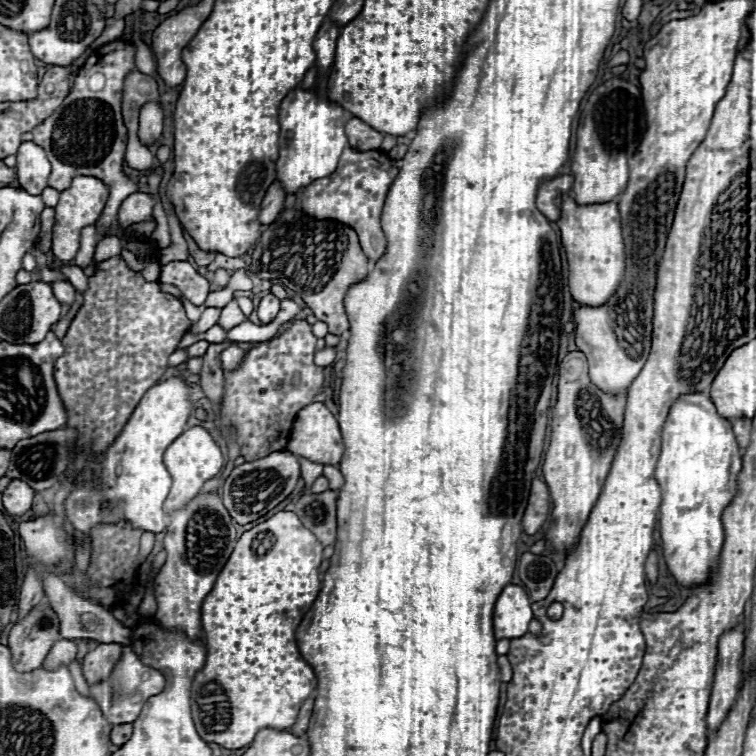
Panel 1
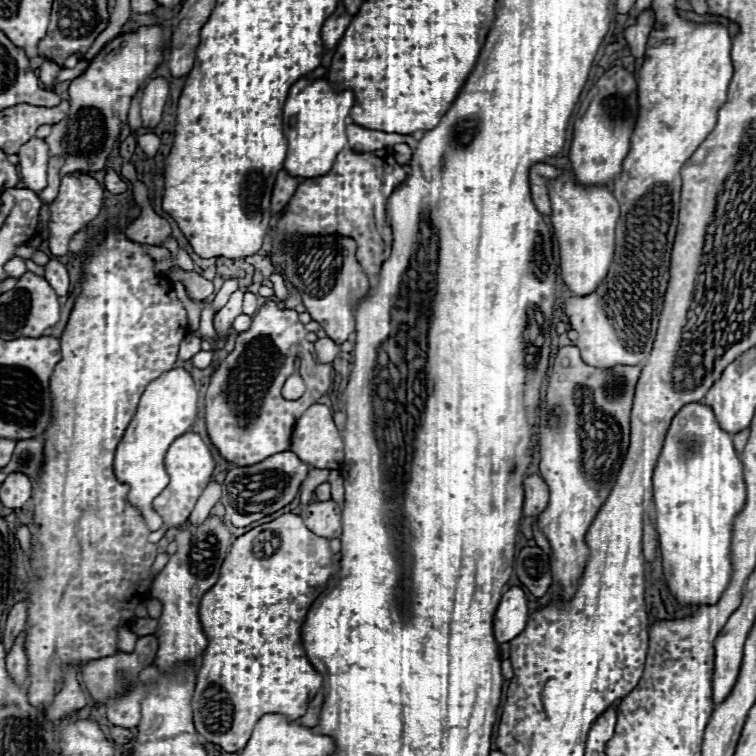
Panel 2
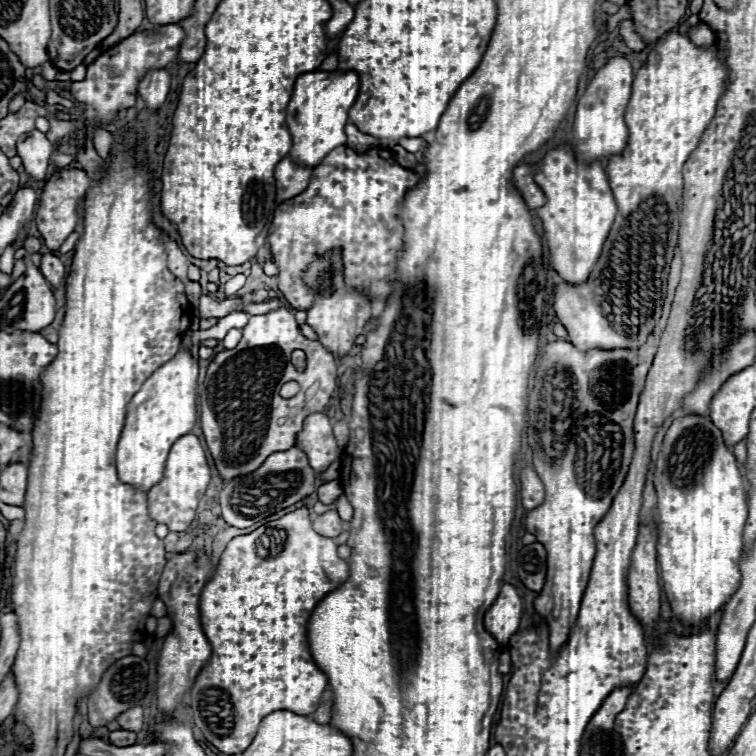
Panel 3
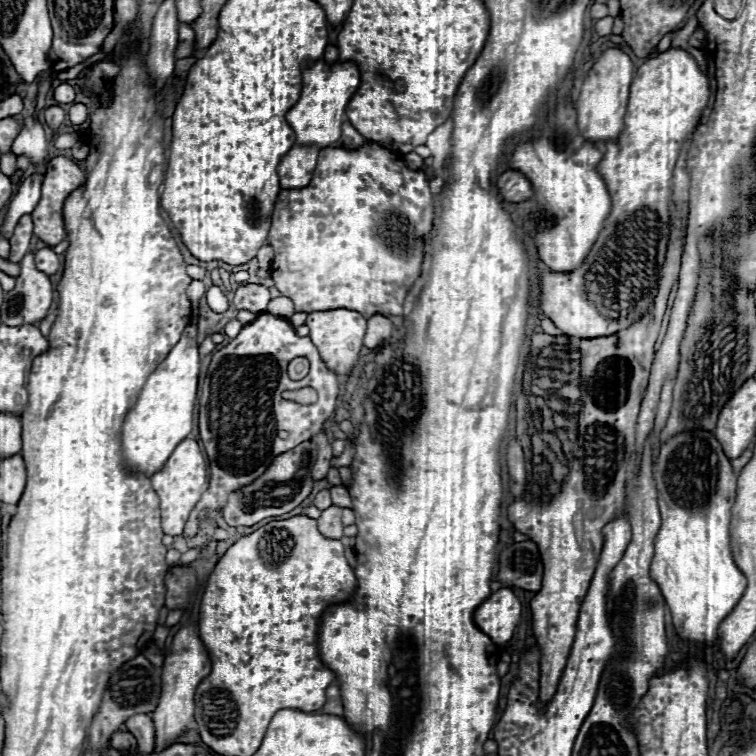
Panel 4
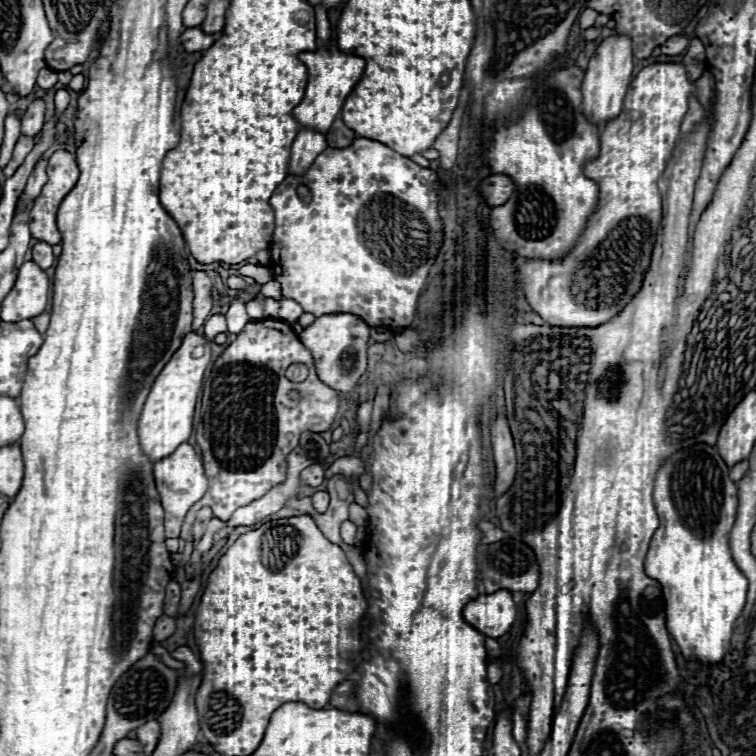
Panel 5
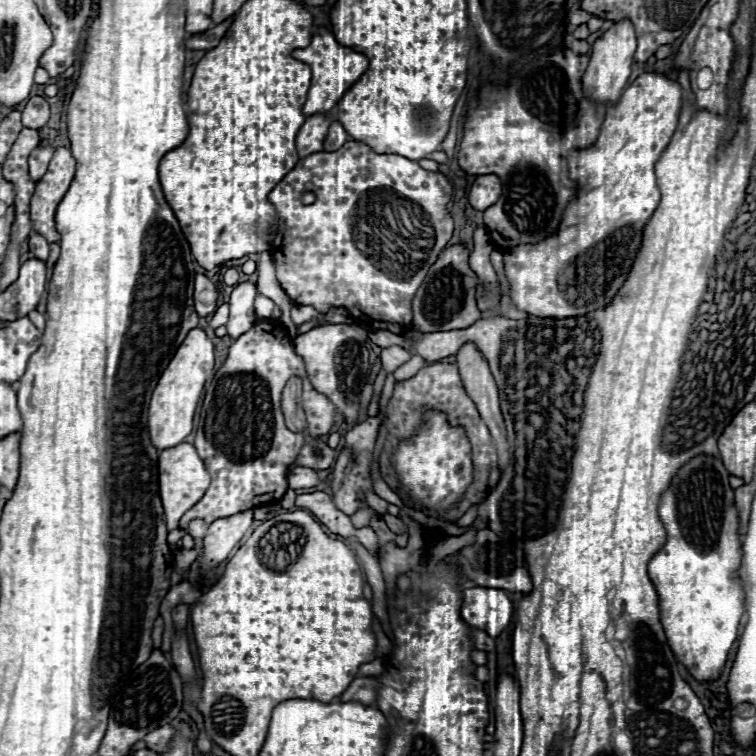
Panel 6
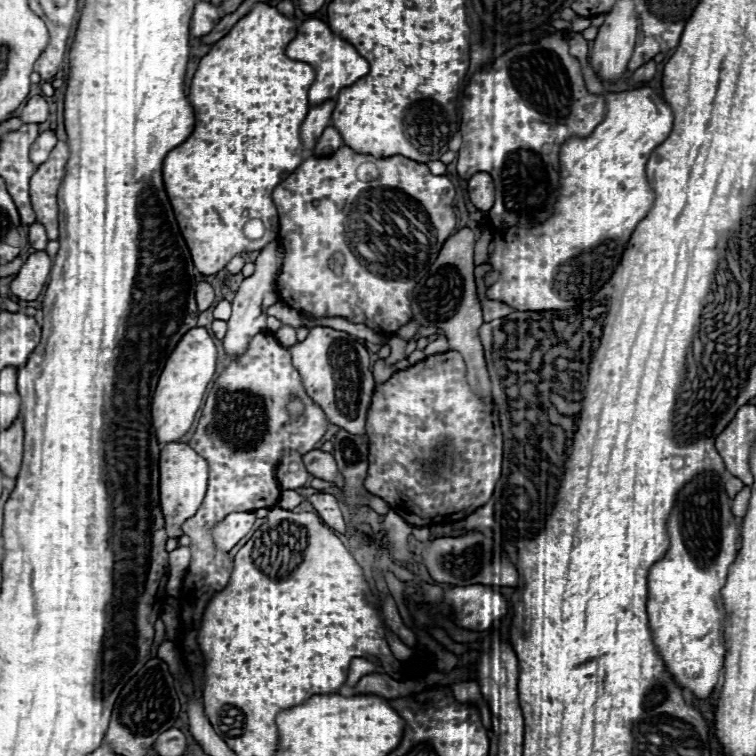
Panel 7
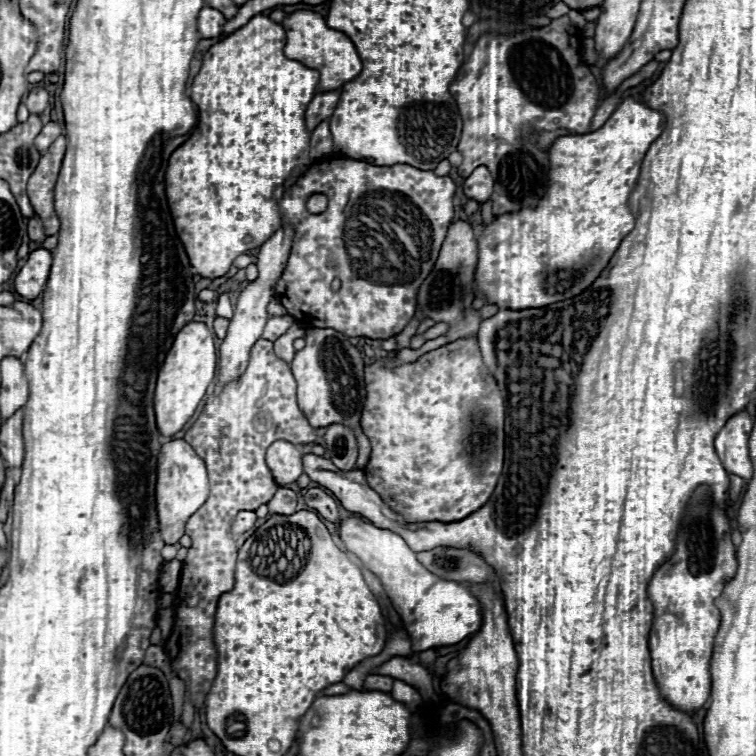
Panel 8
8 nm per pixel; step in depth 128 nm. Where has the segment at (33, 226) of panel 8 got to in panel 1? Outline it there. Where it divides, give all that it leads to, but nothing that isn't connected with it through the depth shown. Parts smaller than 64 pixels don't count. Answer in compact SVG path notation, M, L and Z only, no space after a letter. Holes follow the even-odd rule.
M56 280L56 282L52 282L52 288L54 288L54 296L56 296L60 302L64 302L64 304L68 304L68 306L74 302L76 290L74 290L74 286L72 286L70 282L66 282L66 280Z

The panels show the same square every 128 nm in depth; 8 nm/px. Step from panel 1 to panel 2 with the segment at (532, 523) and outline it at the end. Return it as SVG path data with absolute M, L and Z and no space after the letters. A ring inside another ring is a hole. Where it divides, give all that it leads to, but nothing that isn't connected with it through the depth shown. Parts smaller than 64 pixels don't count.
M538 474L524 480L524 516L536 518L548 506L548 486Z

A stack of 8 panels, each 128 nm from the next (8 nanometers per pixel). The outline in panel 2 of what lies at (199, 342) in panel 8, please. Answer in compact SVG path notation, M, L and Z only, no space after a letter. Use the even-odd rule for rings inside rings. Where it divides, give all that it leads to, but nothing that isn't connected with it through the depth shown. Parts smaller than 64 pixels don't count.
M172 368L164 372L160 378L150 382L140 398L138 410L128 424L114 458L116 478L130 486L128 502L142 510L150 530L158 530L162 526L162 518L152 510L152 500L168 486L168 474L164 470L164 456L170 444L190 432L196 412L198 412L198 392L192 380L192 374L184 368Z

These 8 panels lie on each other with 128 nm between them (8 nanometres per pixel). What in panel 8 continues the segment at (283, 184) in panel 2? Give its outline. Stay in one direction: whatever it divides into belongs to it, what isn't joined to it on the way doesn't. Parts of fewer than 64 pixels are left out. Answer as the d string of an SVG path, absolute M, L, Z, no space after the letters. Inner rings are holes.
M332 90L332 92L318 92L312 102L308 104L306 110L306 126L308 130L314 130L314 126L318 126L318 122L330 118L334 114L334 108L338 104L340 98L340 90Z

